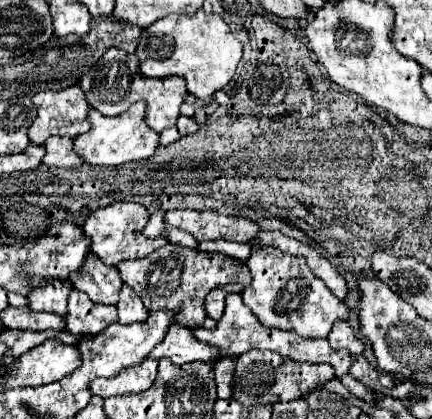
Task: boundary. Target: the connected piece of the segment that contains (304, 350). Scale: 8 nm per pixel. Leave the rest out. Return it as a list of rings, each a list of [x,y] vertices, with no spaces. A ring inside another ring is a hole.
[[[230,293],[226,299],[226,307],[224,307],[224,315],[220,317],[220,321],[216,323],[214,329],[194,329],[196,339],[206,341],[214,347],[220,349],[222,355],[240,355],[246,353],[250,349],[268,349],[274,353],[280,353],[282,357],[294,359],[294,361],[308,361],[308,363],[330,363],[336,369],[336,377],[362,401],[374,401],[374,395],[368,387],[356,383],[356,379],[350,377],[348,369],[352,365],[352,355],[348,351],[332,351],[332,347],[328,345],[328,339],[304,339],[300,335],[296,335],[296,331],[280,331],[274,327],[264,327],[256,315],[252,315],[252,311],[242,303],[240,293]]]

